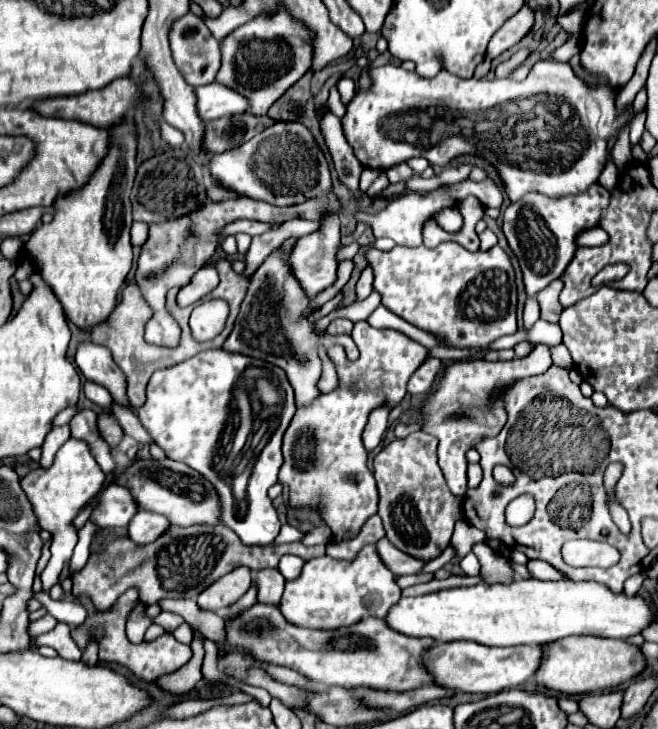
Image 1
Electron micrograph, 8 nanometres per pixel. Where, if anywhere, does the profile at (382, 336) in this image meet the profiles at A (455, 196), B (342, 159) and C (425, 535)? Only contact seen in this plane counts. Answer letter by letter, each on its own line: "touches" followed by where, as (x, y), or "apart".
A: apart
B: apart
C: touches (377, 492)

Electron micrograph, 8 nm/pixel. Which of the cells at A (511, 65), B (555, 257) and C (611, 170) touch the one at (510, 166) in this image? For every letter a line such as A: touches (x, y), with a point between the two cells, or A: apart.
A: touches (502, 77)
B: touches (553, 195)
C: touches (602, 169)

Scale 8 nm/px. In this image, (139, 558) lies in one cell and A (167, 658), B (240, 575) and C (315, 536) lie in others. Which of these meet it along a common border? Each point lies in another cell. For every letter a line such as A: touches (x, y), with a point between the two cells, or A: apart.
A: touches (118, 599)
B: touches (225, 574)
C: touches (313, 545)

